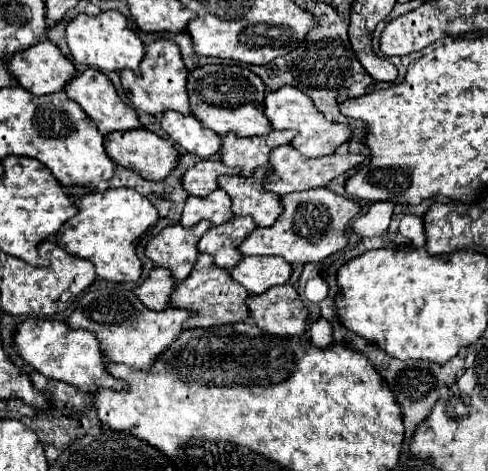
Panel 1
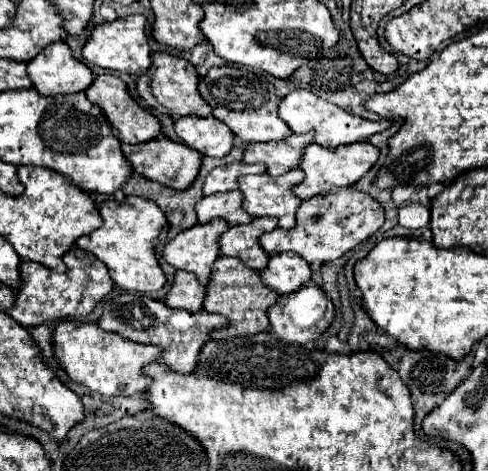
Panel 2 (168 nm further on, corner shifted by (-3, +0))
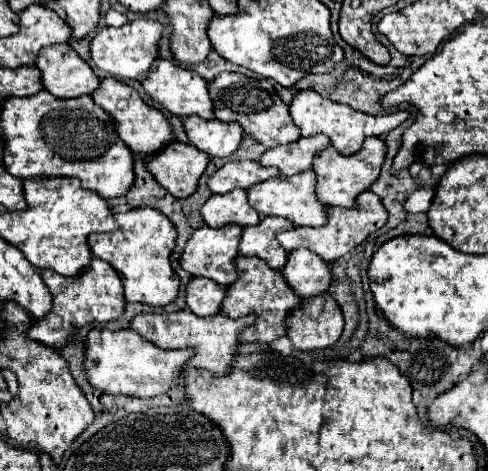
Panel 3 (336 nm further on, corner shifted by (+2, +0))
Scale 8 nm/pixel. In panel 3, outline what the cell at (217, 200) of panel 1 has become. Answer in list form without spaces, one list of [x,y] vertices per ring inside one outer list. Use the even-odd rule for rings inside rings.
[[[244,189],[230,191],[228,195],[212,195],[204,207],[202,217],[208,227],[224,227],[224,225],[256,225],[260,223],[258,211],[248,203],[248,195]]]

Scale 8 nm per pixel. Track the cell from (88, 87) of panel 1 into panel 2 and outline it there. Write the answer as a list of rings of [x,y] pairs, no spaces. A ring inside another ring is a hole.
[[[97,75],[97,77],[93,79],[93,83],[91,83],[91,87],[85,89],[85,95],[87,95],[87,99],[89,99],[93,105],[101,107],[101,111],[105,113],[107,121],[111,123],[111,127],[117,129],[115,135],[117,135],[119,141],[125,141],[125,143],[145,143],[145,141],[155,139],[155,137],[161,133],[161,123],[159,123],[159,119],[153,117],[147,109],[143,109],[143,107],[129,95],[127,85],[125,85],[119,77],[115,77],[115,75]]]

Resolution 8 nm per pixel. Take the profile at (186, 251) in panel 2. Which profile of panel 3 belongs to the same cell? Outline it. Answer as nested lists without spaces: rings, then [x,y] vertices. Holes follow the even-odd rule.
[[[204,225],[204,227],[196,229],[182,253],[182,259],[180,259],[182,269],[186,269],[194,277],[208,277],[220,285],[232,285],[238,279],[236,257],[238,257],[240,235],[242,235],[240,225],[226,225],[220,229],[212,229],[208,225]]]

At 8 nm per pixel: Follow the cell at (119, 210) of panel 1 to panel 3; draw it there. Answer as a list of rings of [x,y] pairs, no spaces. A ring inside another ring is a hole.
[[[132,209],[128,213],[116,213],[116,221],[120,225],[118,231],[112,233],[92,233],[88,237],[88,243],[92,247],[92,253],[98,259],[108,261],[120,275],[122,285],[124,285],[124,297],[128,303],[144,303],[150,307],[166,307],[172,301],[176,301],[178,297],[178,289],[180,289],[180,277],[174,273],[174,269],[170,267],[170,255],[176,247],[176,229],[170,223],[170,219],[166,215],[162,215],[156,209]]]

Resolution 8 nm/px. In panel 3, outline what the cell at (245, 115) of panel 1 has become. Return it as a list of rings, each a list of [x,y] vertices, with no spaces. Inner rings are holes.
[[[224,71],[208,85],[208,91],[214,101],[214,113],[218,121],[240,123],[246,135],[254,137],[268,149],[296,143],[296,139],[300,139],[300,129],[292,123],[292,117],[288,115],[288,105],[280,99],[270,79],[256,79],[256,77],[246,77],[240,73]]]

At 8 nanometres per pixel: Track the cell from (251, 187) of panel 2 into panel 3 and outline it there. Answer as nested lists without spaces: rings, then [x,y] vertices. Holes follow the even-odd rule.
[[[312,169],[292,175],[292,177],[276,177],[256,187],[248,189],[248,201],[260,215],[278,215],[290,219],[298,227],[320,227],[326,223],[326,205],[316,197],[316,173]]]

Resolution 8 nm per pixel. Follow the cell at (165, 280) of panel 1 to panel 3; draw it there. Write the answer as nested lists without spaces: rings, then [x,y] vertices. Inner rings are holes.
[[[194,277],[186,289],[188,309],[200,317],[218,315],[224,297],[226,297],[226,287],[204,277]]]

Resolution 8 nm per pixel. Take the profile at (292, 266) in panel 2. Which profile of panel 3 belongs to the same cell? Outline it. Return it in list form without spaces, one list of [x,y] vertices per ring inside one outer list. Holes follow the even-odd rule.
[[[296,249],[288,255],[288,263],[282,269],[288,285],[304,299],[326,293],[332,283],[330,263],[320,259],[308,249]]]

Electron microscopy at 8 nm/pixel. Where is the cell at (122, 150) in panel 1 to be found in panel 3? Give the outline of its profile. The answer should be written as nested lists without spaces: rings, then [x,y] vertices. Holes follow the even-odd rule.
[[[174,141],[162,149],[160,155],[150,157],[148,171],[168,193],[178,199],[186,199],[196,193],[198,179],[206,171],[208,163],[210,155],[204,155],[192,145]]]

